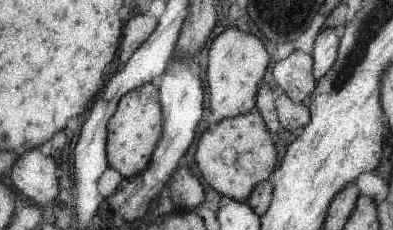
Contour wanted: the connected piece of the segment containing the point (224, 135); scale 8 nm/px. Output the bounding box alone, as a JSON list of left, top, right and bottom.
[195,84,283,201]

